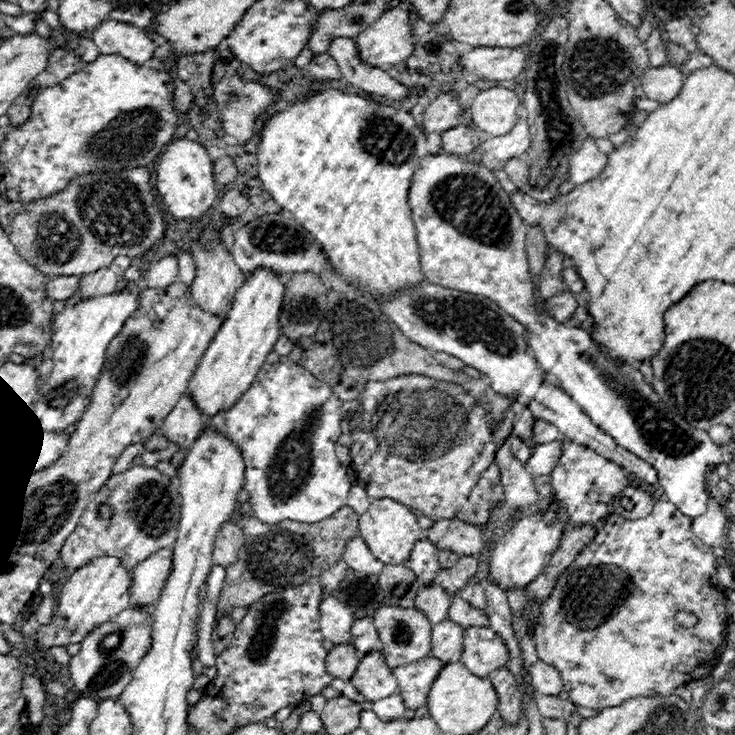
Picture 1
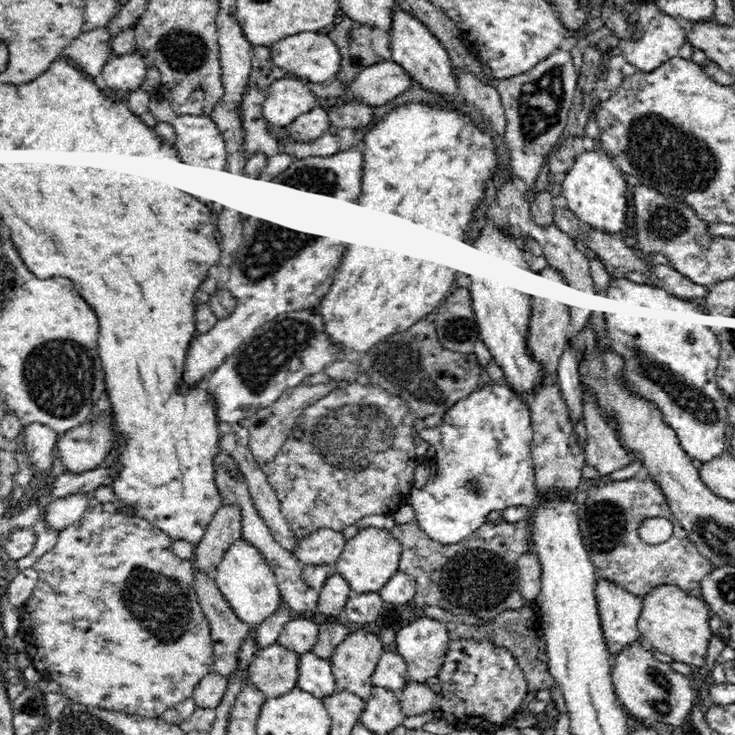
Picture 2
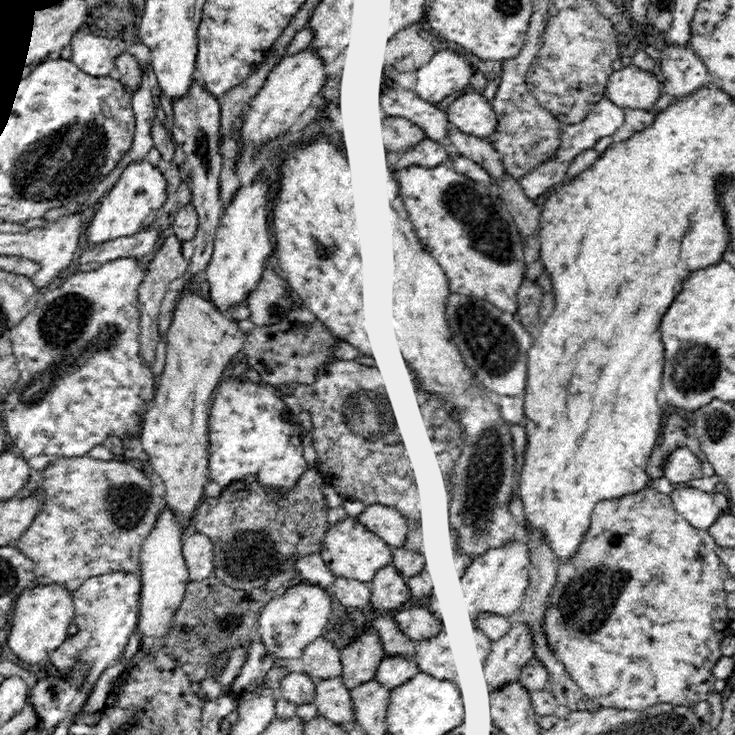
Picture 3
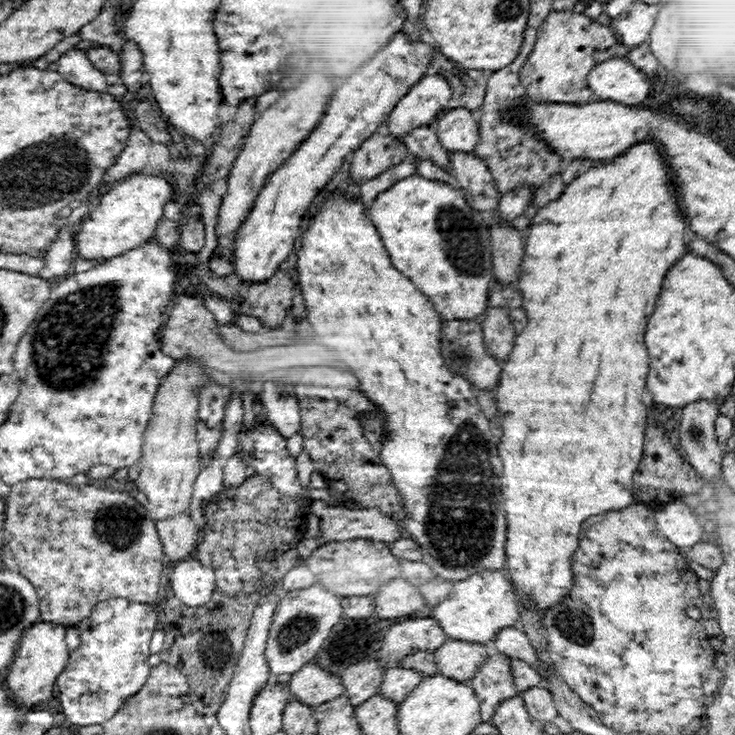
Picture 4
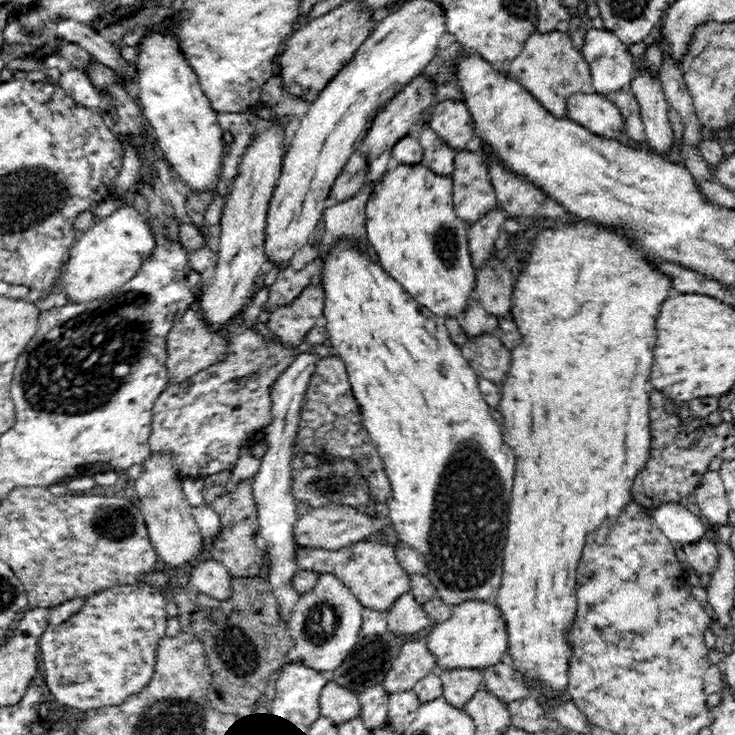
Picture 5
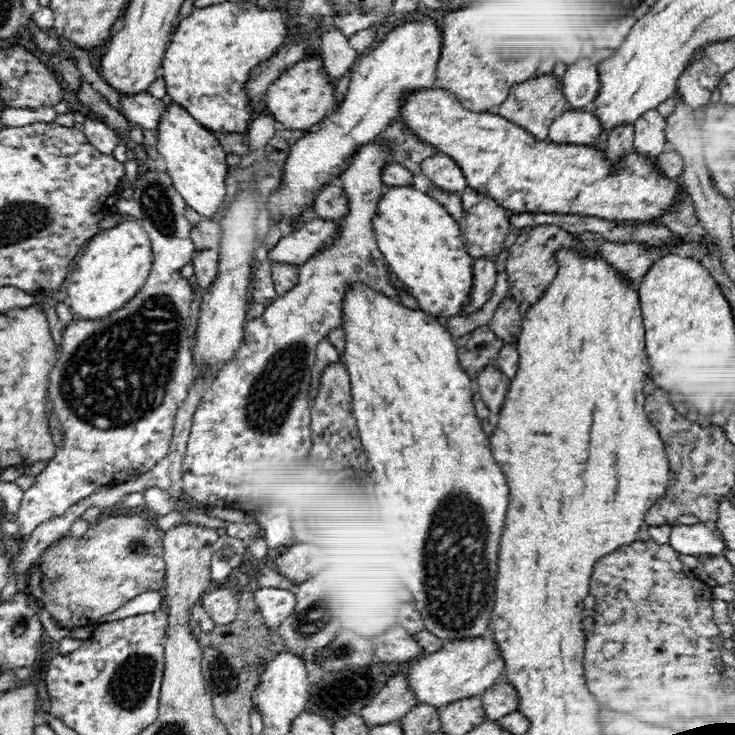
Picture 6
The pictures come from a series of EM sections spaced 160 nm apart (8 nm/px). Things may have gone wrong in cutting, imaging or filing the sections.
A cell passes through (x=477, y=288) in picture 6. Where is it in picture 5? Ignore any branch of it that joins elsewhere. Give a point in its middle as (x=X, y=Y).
(x=482, y=236)

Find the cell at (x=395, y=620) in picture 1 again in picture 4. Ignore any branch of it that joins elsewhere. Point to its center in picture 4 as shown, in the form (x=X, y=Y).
(x=364, y=677)

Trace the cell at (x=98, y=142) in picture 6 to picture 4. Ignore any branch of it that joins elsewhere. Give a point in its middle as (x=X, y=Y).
(x=74, y=66)

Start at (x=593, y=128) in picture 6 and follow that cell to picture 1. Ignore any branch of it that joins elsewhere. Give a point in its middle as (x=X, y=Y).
(x=662, y=84)

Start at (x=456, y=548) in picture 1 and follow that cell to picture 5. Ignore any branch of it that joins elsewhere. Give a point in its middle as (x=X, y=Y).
(x=329, y=527)

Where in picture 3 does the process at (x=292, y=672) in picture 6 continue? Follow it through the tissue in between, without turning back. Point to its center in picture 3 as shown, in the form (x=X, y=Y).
(x=257, y=710)

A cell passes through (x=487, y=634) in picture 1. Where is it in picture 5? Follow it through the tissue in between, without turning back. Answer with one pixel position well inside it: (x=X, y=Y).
(x=458, y=686)

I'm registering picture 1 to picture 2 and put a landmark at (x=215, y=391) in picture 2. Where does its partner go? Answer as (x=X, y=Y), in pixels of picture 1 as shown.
(x=550, y=386)

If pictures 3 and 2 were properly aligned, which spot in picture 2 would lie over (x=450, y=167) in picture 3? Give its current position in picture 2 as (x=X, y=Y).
(x=310, y=160)

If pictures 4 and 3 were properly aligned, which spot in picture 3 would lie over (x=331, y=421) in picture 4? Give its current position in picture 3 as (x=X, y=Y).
(x=331, y=415)

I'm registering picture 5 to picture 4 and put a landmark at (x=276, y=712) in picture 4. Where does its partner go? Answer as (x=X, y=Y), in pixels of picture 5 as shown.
(x=306, y=711)

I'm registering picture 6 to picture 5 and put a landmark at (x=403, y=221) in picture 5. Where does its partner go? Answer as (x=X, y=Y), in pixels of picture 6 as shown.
(x=411, y=241)

